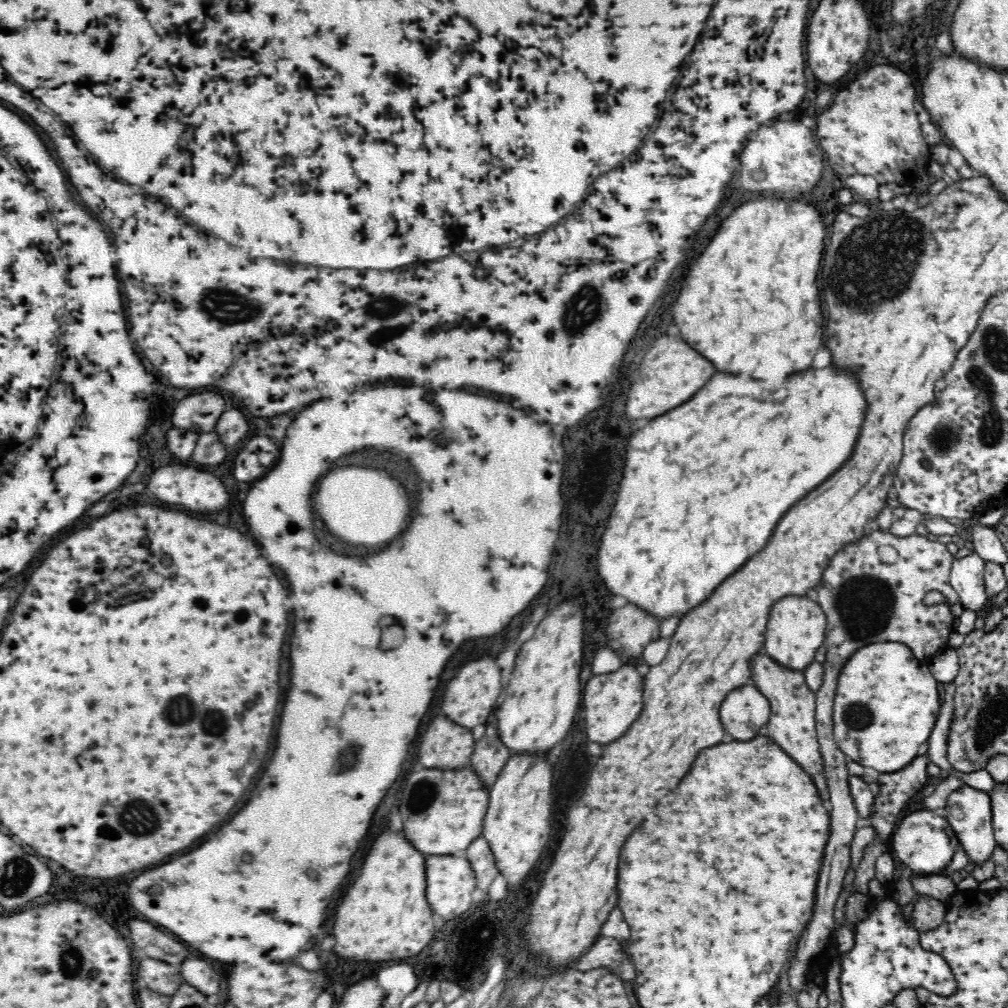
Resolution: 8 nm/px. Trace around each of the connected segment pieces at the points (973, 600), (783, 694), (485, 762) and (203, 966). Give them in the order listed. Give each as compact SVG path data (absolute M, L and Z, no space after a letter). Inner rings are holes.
M972 552L963 558L954 558L949 583L954 587L963 608L980 610L986 606L988 596L984 588L985 562Z
M758 654L752 662L752 681L770 705L770 719L766 724L767 735L783 748L805 771L814 778L816 787L824 802L828 803L830 791L824 772L823 756L815 729L816 696L810 691L802 671L796 671L776 664L766 654Z
M488 724L485 730L486 734L475 742L470 764L479 772L480 778L489 790L504 768L506 760L510 758L511 750L502 742L494 724Z
M183 960L180 966L185 982L197 988L202 994L210 996L220 990L220 976L206 960Z

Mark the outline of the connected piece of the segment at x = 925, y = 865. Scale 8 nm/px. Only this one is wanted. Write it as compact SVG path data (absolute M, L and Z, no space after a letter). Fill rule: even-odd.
M922 809L906 816L892 834L892 844L889 851L911 868L916 875L936 875L948 866L952 856L960 849L960 843L950 823L945 818L936 815L933 811Z

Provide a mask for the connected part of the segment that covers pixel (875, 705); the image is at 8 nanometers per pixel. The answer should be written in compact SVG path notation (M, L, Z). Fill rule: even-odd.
M876 642L872 646L864 646L862 650L856 650L854 656L850 658L850 662L846 662L846 666L842 668L842 674L838 678L837 692L834 698L833 708L833 735L834 740L838 743L840 750L849 758L850 761L858 762L862 766L874 768L880 773L893 773L906 765L909 765L914 758L918 756L918 748L920 744L924 744L930 736L930 730L934 728L934 722L937 720L940 708L940 698L938 698L937 680L928 672L926 663L916 659L912 650L902 642Z

